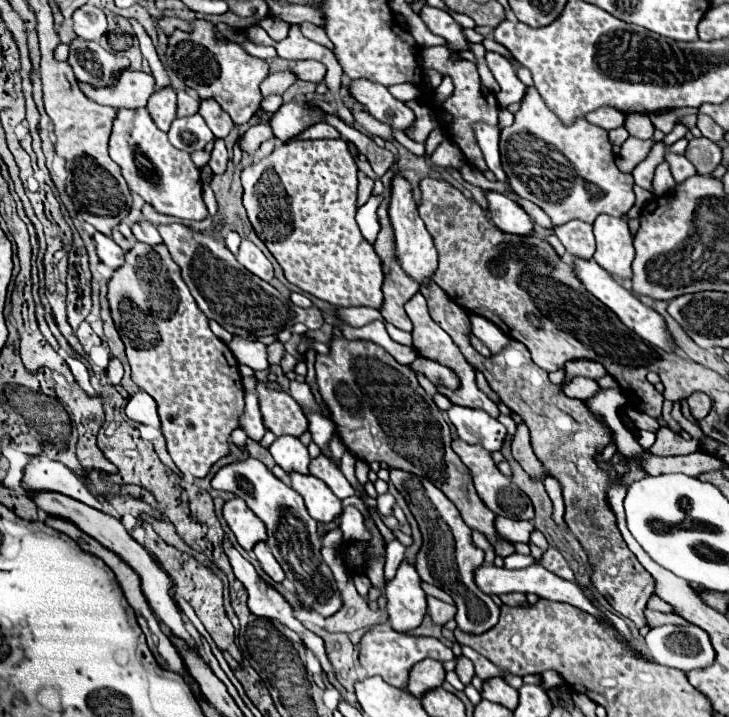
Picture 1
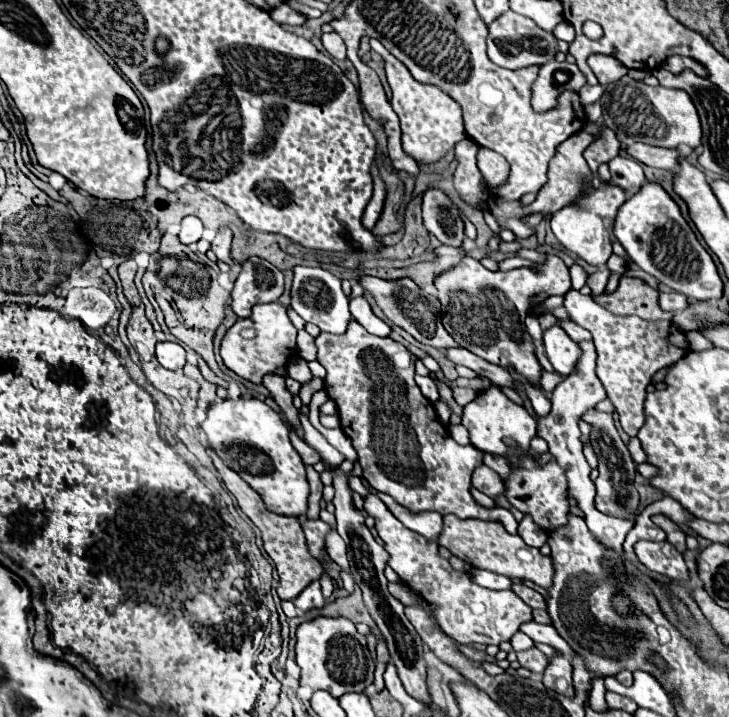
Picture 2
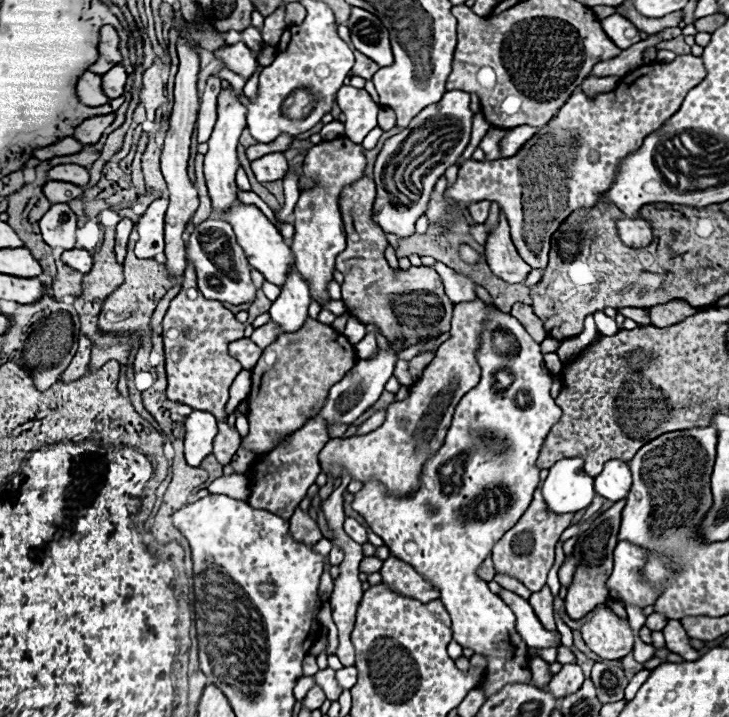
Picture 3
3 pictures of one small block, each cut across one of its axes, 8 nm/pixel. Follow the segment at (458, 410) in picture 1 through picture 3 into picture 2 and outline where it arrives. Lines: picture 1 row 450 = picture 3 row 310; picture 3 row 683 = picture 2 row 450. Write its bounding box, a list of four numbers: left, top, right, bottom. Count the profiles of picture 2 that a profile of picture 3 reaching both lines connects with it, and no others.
[462,384,536,456]

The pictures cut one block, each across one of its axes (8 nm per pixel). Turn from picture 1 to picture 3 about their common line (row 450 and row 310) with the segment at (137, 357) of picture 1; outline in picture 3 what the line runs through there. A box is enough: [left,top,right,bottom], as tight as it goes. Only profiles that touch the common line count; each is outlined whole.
[164,264,244,464]

